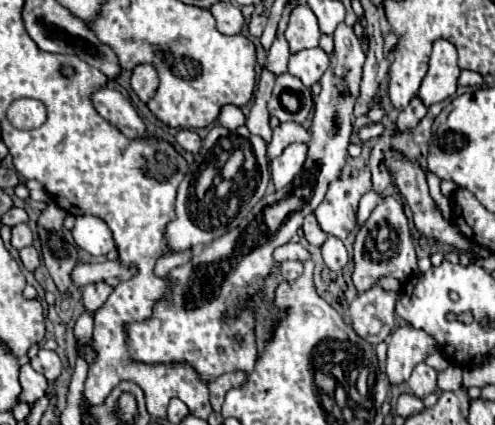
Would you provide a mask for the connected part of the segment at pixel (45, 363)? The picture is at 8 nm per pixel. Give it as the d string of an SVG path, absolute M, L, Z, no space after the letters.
M40 348L38 356L34 360L30 360L30 364L32 364L32 368L36 372L46 376L48 384L52 384L60 376L60 372L62 372L60 356L56 352L52 352L52 350L46 350L46 348Z

